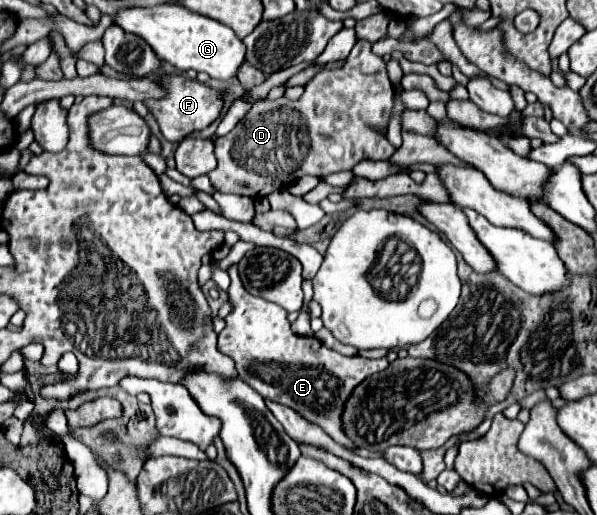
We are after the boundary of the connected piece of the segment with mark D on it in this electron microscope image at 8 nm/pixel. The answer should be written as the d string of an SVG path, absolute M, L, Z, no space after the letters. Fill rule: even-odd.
M356 40L350 56L344 66L334 70L320 70L306 86L304 94L298 100L278 98L278 100L258 100L246 118L236 124L236 128L214 140L214 154L218 166L208 174L218 192L244 194L250 198L268 196L274 190L288 188L294 180L302 176L324 178L332 172L352 170L362 160L388 160L396 148L388 142L382 128L388 126L394 108L394 88L386 74L386 62L372 54L370 42ZM236 186L242 186L244 192L236 192Z

